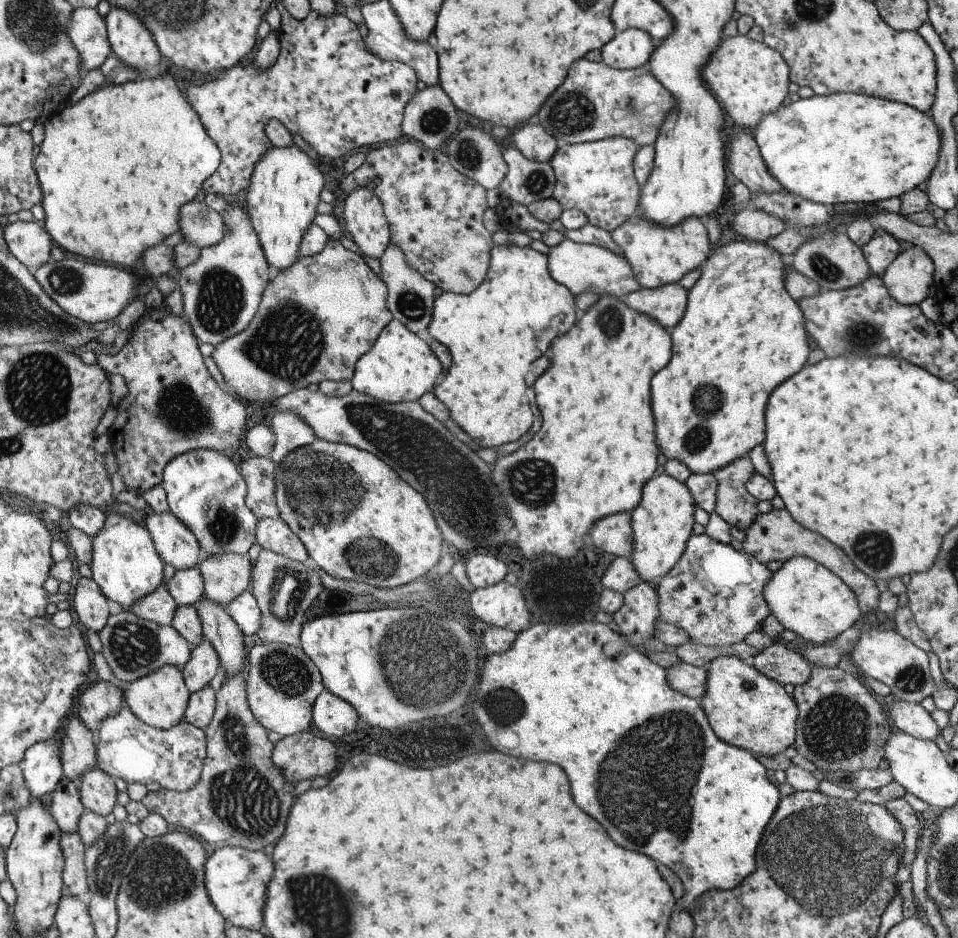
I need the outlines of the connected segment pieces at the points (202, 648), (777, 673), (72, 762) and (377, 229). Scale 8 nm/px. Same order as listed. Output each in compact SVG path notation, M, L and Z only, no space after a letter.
M203 638L192 648L192 656L182 670L186 686L192 694L204 689L221 670L220 655L213 643Z
M773 643L760 650L754 658L754 666L781 685L798 686L806 684L811 679L812 664L799 652L788 649L780 643Z
M72 717L61 737L66 778L79 782L84 771L94 768L94 760L97 758L92 731L80 718Z
M363 186L360 189L354 189L352 193L348 194L346 201L344 202L344 218L343 219L344 219L344 222L346 222L345 228L347 230L347 233L351 234L354 237L352 241L354 241L357 244L357 246L360 248L360 250L362 250L362 252L364 252L364 254L366 255L364 260L366 260L367 256L372 256L372 258L379 259L382 256L382 253L384 252L385 248L391 242L391 232L389 231L389 224L387 221L387 216L385 215L385 212L384 212L382 201L379 201L378 195L374 192L374 189L371 189L369 186Z

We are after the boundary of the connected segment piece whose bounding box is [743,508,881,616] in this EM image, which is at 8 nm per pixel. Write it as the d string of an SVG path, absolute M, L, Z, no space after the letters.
M774 508L768 513L758 513L753 520L753 524L745 530L743 550L757 558L758 562L762 564L772 561L783 563L792 557L813 558L816 562L831 570L838 578L841 578L854 591L859 602L861 616L874 610L879 605L881 592L878 591L876 583L874 583L875 580L856 568L852 560L833 542L798 524L786 508Z

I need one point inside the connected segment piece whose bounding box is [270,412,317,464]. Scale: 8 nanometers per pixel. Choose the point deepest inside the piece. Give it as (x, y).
(291, 432)

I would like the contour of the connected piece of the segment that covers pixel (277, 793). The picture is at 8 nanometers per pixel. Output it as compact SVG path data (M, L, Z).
M241 672L225 676L216 694L216 712L213 720L204 729L207 755L197 785L187 791L148 791L141 801L150 813L160 814L170 828L187 830L212 847L233 846L257 851L264 849L268 844L274 845L283 836L293 803L296 801L292 794L297 782L287 781L282 769L273 762L273 750L276 746L268 739L269 731L253 715L249 706L248 691L245 689L248 689L248 682Z

